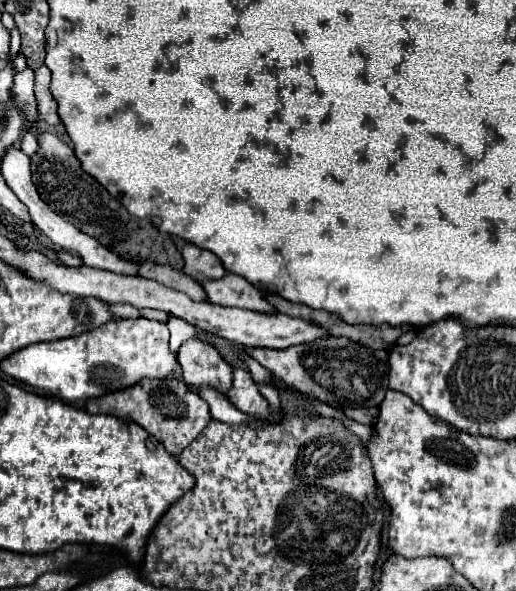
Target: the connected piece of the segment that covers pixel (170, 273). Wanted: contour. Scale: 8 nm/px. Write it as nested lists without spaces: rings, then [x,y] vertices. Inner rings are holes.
[[[140,264],[140,276],[144,278],[152,278],[172,290],[178,290],[178,292],[184,292],[186,296],[190,296],[190,300],[194,302],[206,302],[206,292],[204,288],[194,282],[190,276],[186,276],[184,272],[180,270],[174,270],[170,266],[160,266],[160,264]]]

